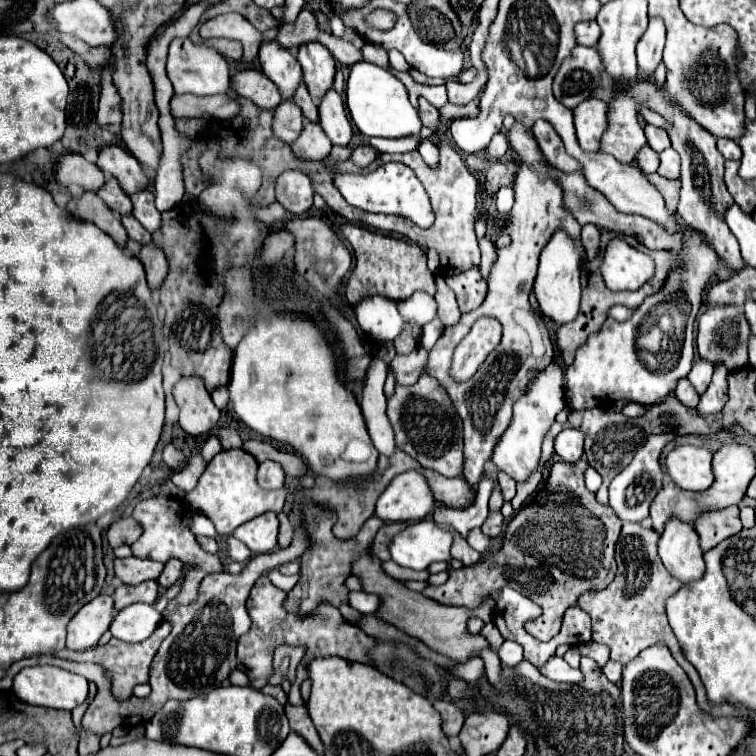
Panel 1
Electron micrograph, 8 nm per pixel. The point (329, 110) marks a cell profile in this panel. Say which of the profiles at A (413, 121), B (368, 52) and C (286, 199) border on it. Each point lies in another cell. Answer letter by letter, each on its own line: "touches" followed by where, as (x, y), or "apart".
A: touches (349, 114)
B: apart
C: apart

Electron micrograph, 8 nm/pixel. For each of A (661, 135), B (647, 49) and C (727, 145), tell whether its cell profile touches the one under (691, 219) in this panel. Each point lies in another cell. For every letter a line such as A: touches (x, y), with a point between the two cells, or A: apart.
A: touches (669, 138)
B: touches (645, 80)
C: touches (719, 150)

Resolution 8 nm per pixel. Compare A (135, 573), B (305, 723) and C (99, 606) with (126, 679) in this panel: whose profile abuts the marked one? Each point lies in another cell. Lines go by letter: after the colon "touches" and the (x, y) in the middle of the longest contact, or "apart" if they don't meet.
A: apart
B: apart
C: touches (80, 650)

